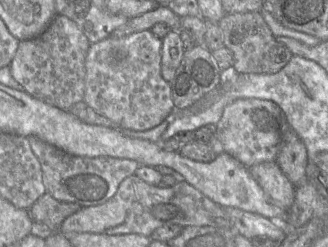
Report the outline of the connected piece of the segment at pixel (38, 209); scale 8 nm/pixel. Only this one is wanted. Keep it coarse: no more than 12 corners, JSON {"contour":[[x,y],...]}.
{"contour":[[45,192],[28,209],[52,231],[82,207]]}

